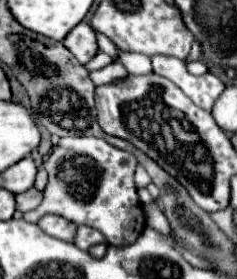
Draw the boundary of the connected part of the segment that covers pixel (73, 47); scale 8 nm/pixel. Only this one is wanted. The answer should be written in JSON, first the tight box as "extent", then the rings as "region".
{"extent":[64,22,98,64],"region":[[[80,22],[74,30],[70,30],[70,34],[64,38],[64,46],[76,56],[78,62],[86,64],[88,60],[92,60],[98,52],[98,42],[96,42],[96,32],[86,24]]]}

